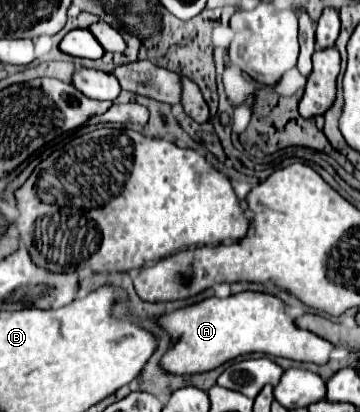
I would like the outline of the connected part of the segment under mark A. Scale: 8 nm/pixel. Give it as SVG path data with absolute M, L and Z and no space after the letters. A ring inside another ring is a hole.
M237 293L227 299L209 297L195 305L177 309L157 317L163 331L169 333L173 345L161 357L161 369L171 375L193 375L211 371L239 355L265 353L301 363L323 365L333 351L333 345L309 331L295 329L293 319L285 315L285 305L267 293Z

